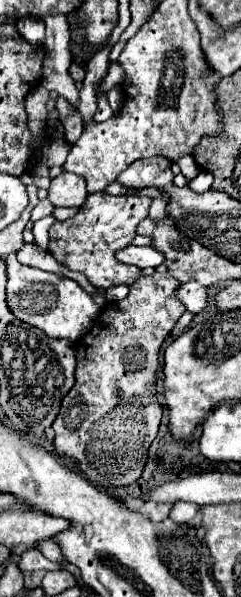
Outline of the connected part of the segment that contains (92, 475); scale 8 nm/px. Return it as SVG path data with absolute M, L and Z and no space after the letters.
M152 273L140 277L140 281L130 287L130 293L122 301L108 305L100 313L92 331L84 335L76 347L76 383L64 397L56 425L52 425L54 447L66 467L80 471L98 487L126 487L136 483L148 461L148 449L162 419L160 403L154 401L158 351L180 315L186 311L184 305L174 299L176 287L180 287L180 281L172 279L170 273Z

